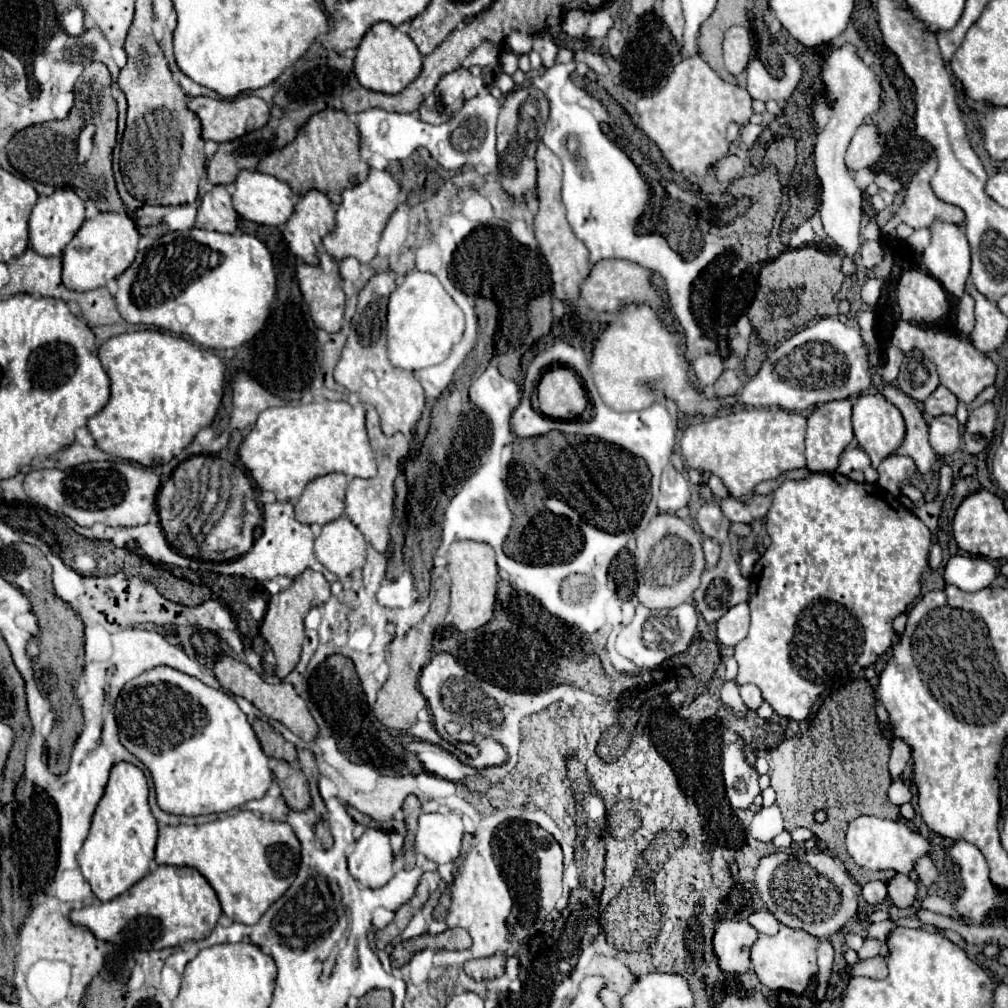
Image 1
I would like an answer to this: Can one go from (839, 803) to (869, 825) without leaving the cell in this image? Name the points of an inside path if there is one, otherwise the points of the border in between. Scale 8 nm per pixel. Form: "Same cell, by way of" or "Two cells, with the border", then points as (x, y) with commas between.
Two cells, with the border (854, 862), (846, 849), (846, 833), (849, 824), (855, 818), (862, 815), (873, 815), (894, 821), (902, 820)

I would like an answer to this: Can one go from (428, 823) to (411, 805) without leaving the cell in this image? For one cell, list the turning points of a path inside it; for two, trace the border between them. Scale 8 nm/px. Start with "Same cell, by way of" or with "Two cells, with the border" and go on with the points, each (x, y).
Two cells, with the border (415, 843), (415, 836), (418, 828), (418, 819), (421, 814)

